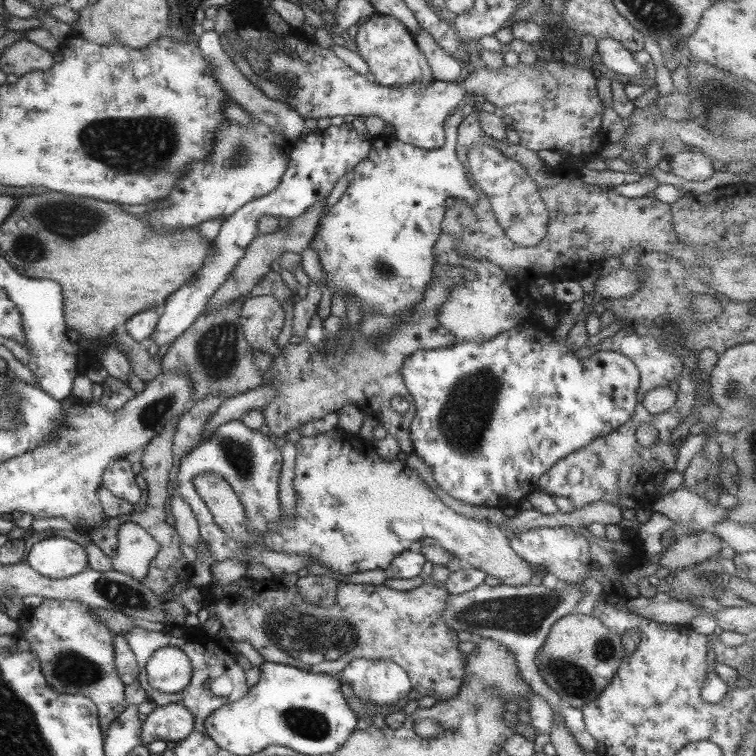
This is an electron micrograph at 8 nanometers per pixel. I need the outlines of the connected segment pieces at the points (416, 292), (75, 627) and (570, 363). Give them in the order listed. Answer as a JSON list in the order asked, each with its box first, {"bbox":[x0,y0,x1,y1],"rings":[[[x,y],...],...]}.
[{"bbox":[308,108,478,317],"rings":[[[459,108],[450,113],[443,123],[444,144],[436,150],[422,150],[403,144],[393,135],[371,139],[371,151],[365,160],[352,168],[353,177],[345,192],[331,206],[329,213],[318,220],[315,236],[308,247],[319,255],[325,281],[342,292],[342,296],[345,293],[355,296],[361,315],[379,313],[396,317],[406,313],[420,299],[431,280],[435,263],[433,247],[441,233],[446,199],[464,200],[470,206],[478,201],[478,190],[471,184],[466,166],[459,162],[455,151],[458,126],[463,118]]]},{"bbox":[16,598,126,737],"rings":[[[43,598],[33,609],[29,628],[16,637],[29,642],[28,652],[37,659],[45,682],[55,692],[91,699],[98,710],[99,730],[104,737],[109,724],[123,712],[126,700],[124,684],[114,665],[113,634],[93,617],[91,608],[77,600]]]},{"bbox":[399,318,639,510],"rings":[[[527,318],[521,320],[511,330],[502,332],[489,340],[483,342],[459,341],[447,348],[419,350],[412,352],[403,361],[399,372],[407,392],[411,395],[411,403],[414,405],[414,415],[408,428],[412,453],[431,470],[437,486],[451,498],[474,507],[497,507],[511,510],[527,498],[533,490],[536,490],[537,480],[547,472],[548,468],[551,468],[552,464],[555,464],[556,460],[589,444],[601,435],[613,432],[631,418],[638,397],[636,390],[639,382],[638,370],[633,362],[626,356],[611,351],[602,351],[593,359],[579,359],[571,349],[565,347],[563,340],[554,339],[551,331],[552,329],[545,327],[539,320]]]}]

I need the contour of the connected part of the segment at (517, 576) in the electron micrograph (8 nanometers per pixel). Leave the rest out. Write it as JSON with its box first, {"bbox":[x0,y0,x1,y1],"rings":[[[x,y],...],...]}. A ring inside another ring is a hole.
{"bbox":[191,429,534,586],"rings":[[[331,429],[309,437],[301,436],[294,447],[295,476],[292,484],[296,501],[293,518],[281,517],[275,531],[265,533],[266,536],[258,536],[256,540],[248,536],[247,517],[243,513],[239,499],[235,497],[227,482],[215,473],[199,473],[193,477],[191,485],[203,504],[209,509],[217,528],[234,537],[241,544],[261,544],[263,549],[271,550],[271,552],[301,554],[301,556],[307,554],[316,560],[317,564],[342,575],[375,569],[388,570],[391,561],[401,552],[411,549],[413,542],[417,544],[419,538],[434,538],[438,546],[457,557],[464,565],[480,570],[489,576],[495,576],[501,585],[523,586],[529,583],[529,579],[533,576],[534,572],[529,568],[529,564],[511,550],[507,536],[498,525],[457,514],[445,506],[425,482],[422,482],[421,476],[407,467],[404,461],[396,458],[384,461],[374,453],[371,442],[359,439],[357,434]]]}

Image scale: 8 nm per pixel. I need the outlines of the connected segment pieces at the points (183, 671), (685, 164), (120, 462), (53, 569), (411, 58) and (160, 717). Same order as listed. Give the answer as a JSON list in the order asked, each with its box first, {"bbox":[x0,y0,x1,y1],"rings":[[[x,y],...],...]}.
[{"bbox":[145,647,192,692],"rings":[[[161,647],[150,654],[145,665],[147,682],[159,692],[185,689],[192,675],[190,660],[178,648]]]},{"bbox":[668,147,718,182],"rings":[[[689,147],[688,152],[675,153],[668,158],[670,173],[683,180],[703,182],[718,169],[716,162],[701,149]]]},{"bbox":[101,459,141,505],"rings":[[[114,459],[103,471],[101,487],[112,496],[133,505],[141,496],[141,490],[136,485],[133,476],[131,465],[125,459]]]},{"bbox":[25,536,88,580],"rings":[[[58,536],[35,542],[25,559],[29,568],[51,580],[67,578],[88,568],[84,548]]]},{"bbox":[354,16,433,87],"rings":[[[375,16],[359,25],[354,39],[354,49],[367,64],[368,72],[373,75],[374,83],[377,85],[394,87],[433,82],[431,70],[427,67],[425,57],[417,49],[414,38],[393,16]]]},{"bbox":[141,704,192,744],"rings":[[[168,704],[155,707],[142,721],[141,744],[153,740],[171,741],[183,740],[192,731],[192,714],[181,705]]]}]

